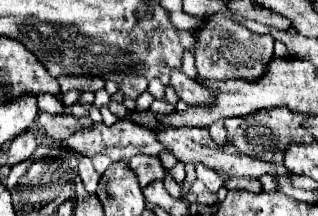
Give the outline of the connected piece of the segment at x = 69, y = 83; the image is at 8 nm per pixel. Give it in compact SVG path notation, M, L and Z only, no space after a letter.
M60 76L58 78L60 90L62 94L68 90L80 90L80 92L98 92L104 88L104 80L102 78L94 78L94 76Z

